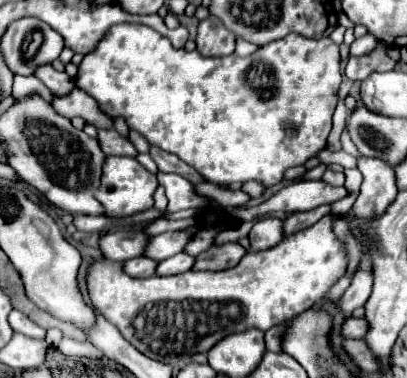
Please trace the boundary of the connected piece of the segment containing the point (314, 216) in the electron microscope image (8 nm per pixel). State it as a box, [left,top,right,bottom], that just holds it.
[283,205,331,235]

